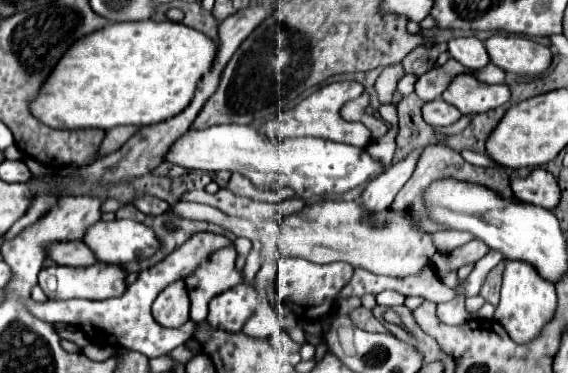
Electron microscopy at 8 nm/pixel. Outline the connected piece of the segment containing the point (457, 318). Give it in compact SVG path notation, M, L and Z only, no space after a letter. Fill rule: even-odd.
M461 288L457 292L459 292L457 300L437 306L437 316L445 324L463 324L465 322L465 294Z

